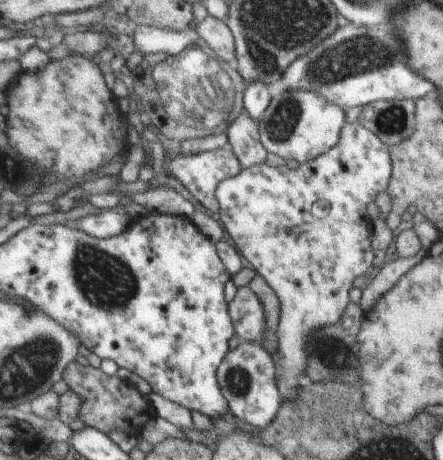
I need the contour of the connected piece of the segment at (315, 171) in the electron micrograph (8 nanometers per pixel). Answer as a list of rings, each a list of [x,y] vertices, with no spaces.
[[[354,122],[353,124],[346,124],[341,128],[341,134],[336,146],[333,146],[328,153],[321,154],[312,161],[304,161],[299,164],[298,168],[291,170],[286,166],[279,168],[270,168],[264,163],[251,166],[247,169],[241,169],[240,172],[233,177],[221,180],[215,188],[215,199],[217,200],[218,213],[217,220],[223,224],[225,232],[229,238],[233,240],[235,249],[239,253],[244,264],[249,265],[255,274],[260,275],[263,281],[273,290],[280,303],[280,314],[278,326],[276,327],[276,352],[271,356],[274,362],[274,367],[277,365],[283,371],[284,380],[276,378],[276,386],[280,393],[281,406],[285,401],[292,401],[298,398],[298,390],[306,381],[305,375],[302,371],[305,369],[305,362],[307,362],[305,352],[305,339],[311,338],[313,328],[322,328],[323,325],[341,323],[347,316],[345,310],[349,310],[349,294],[353,294],[353,282],[357,282],[357,278],[361,274],[365,274],[369,268],[374,268],[374,263],[377,261],[377,246],[373,246],[373,218],[369,218],[369,206],[373,206],[373,202],[378,194],[385,192],[390,184],[390,178],[393,178],[392,160],[388,146],[367,127],[361,123]]]

